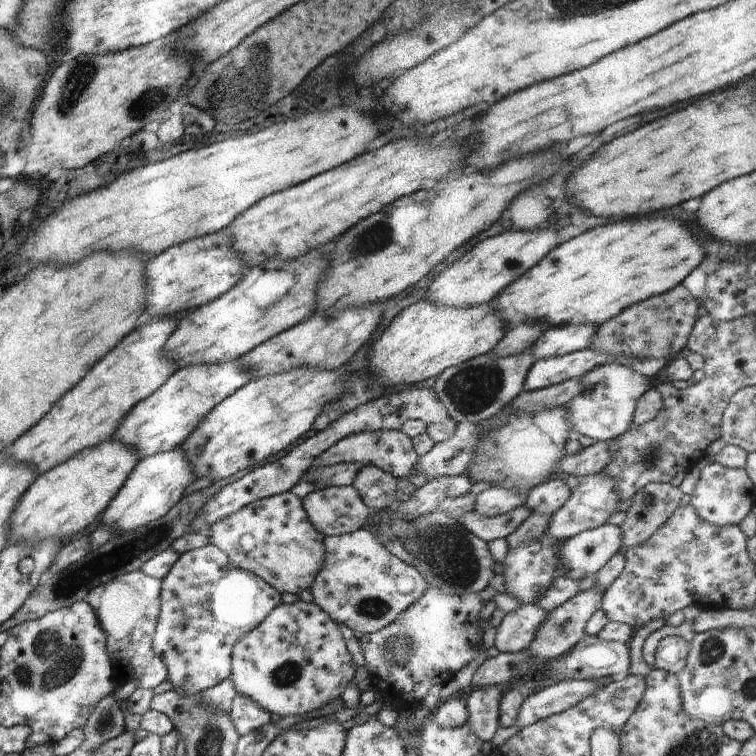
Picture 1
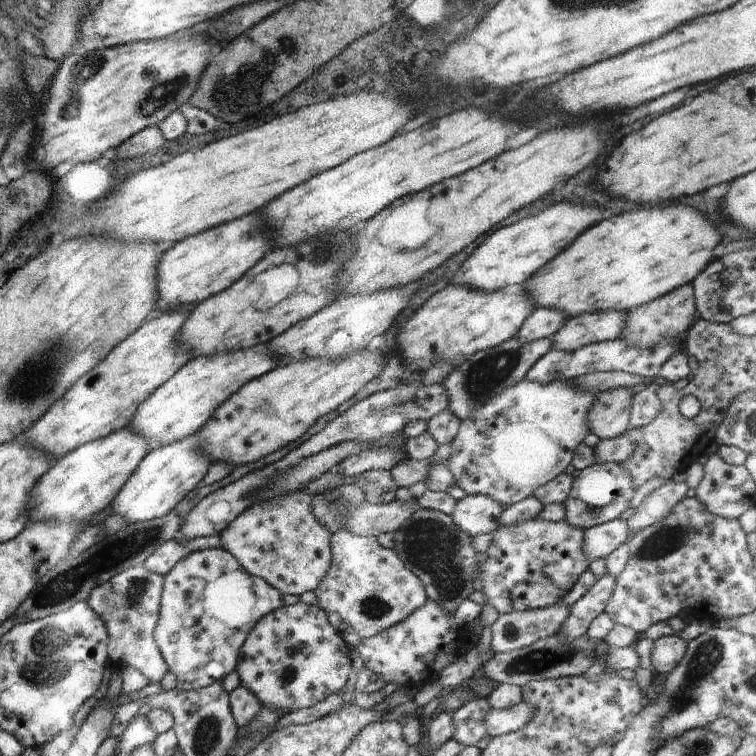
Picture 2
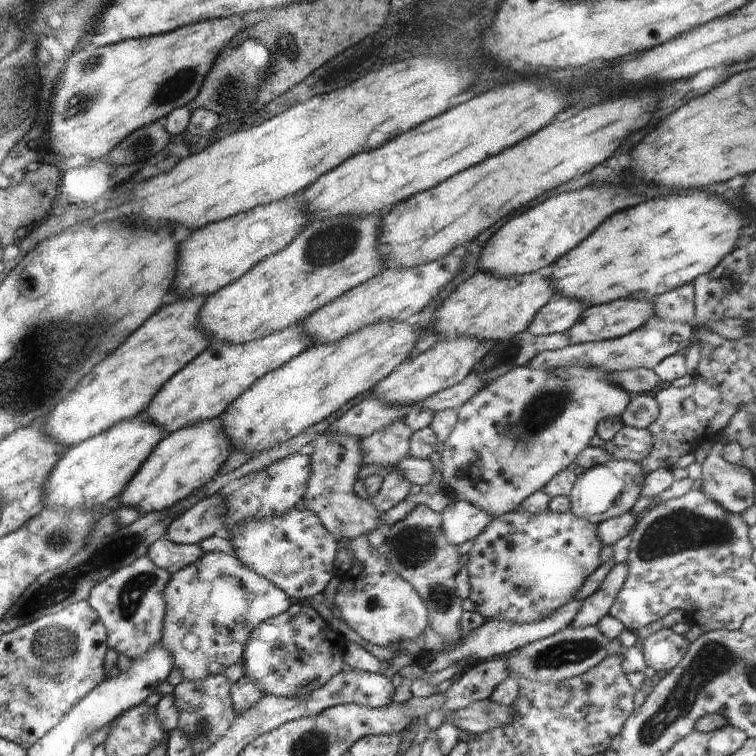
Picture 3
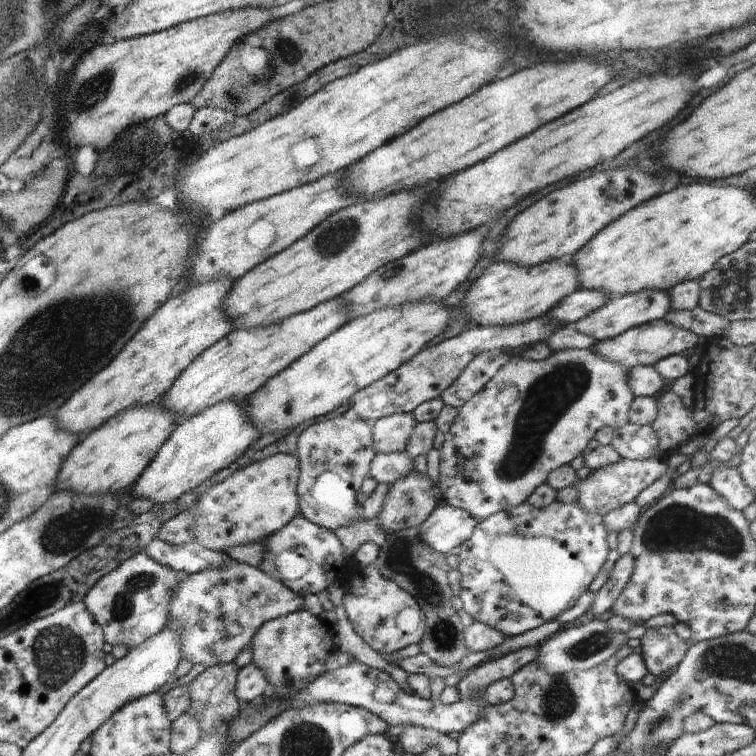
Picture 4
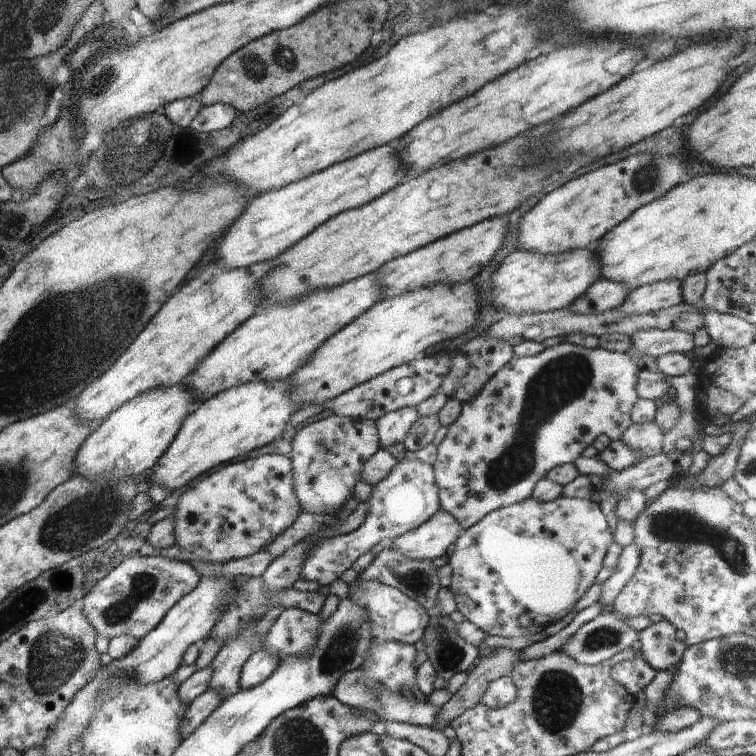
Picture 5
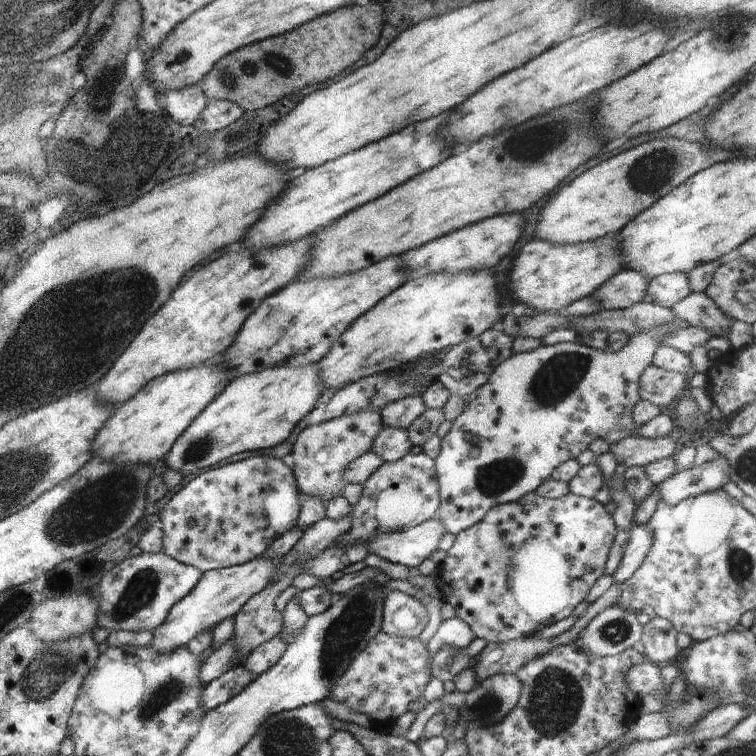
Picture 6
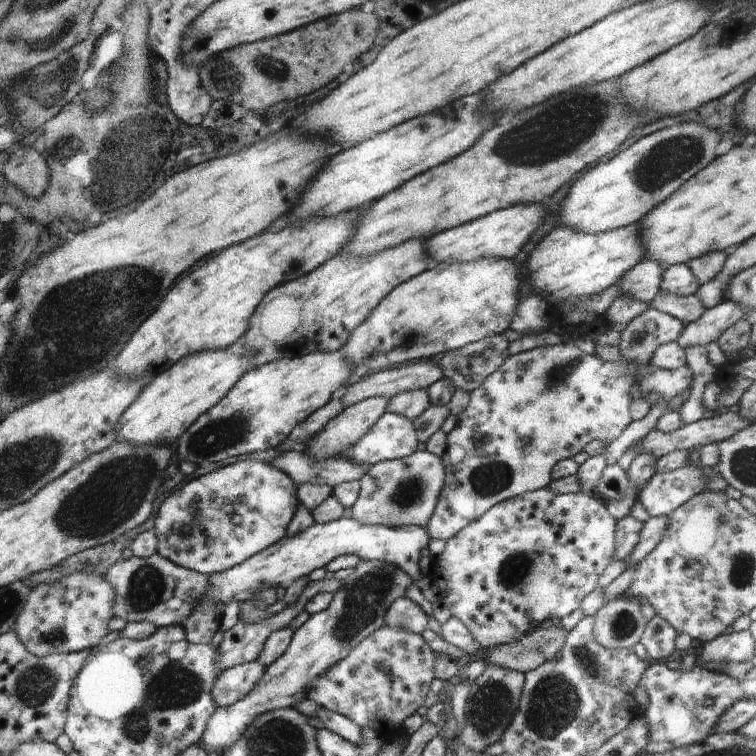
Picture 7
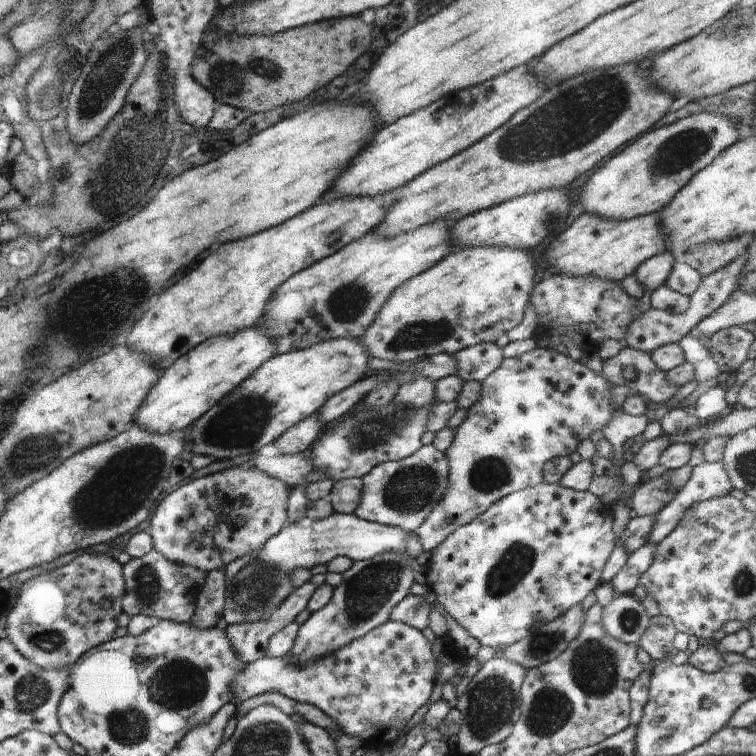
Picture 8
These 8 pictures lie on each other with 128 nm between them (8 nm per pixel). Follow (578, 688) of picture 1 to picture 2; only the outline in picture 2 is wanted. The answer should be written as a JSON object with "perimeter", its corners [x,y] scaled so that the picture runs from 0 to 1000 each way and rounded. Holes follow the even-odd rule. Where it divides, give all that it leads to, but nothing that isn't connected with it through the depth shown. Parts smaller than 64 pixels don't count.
{"perimeter":[[[692,927],[669,939],[649,937],[643,943],[644,971],[655,975],[656,972],[668,972],[688,966],[706,950],[706,942],[709,942],[709,937],[704,937],[701,931]]]}

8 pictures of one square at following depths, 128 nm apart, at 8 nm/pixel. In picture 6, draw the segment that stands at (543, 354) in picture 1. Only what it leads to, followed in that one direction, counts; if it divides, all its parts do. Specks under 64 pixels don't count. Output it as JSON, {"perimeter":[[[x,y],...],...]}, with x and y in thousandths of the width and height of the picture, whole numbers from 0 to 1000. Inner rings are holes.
{"perimeter":[[[906,361],[874,362],[858,372],[852,399],[888,406],[914,388]]]}

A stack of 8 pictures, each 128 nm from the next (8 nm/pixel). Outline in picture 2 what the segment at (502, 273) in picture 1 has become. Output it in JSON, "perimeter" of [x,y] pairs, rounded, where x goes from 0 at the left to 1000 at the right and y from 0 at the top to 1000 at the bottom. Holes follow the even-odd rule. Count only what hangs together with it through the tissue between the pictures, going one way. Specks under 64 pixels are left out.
{"perimeter":[[[730,270],[708,286],[690,288],[646,312],[628,328],[623,339],[619,339],[619,344],[608,349],[595,376],[608,376],[638,386],[653,386],[668,378],[692,376],[712,354],[728,347],[738,333],[751,328],[759,316],[780,302],[788,291],[794,292],[795,284],[794,275],[772,270]]]}

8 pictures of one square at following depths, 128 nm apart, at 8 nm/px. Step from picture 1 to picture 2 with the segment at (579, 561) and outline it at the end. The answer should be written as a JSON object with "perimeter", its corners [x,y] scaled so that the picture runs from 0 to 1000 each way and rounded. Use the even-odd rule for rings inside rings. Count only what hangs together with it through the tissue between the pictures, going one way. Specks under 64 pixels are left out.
{"perimeter":[[[812,687],[807,690],[780,697],[771,702],[770,730],[782,745],[791,738],[802,738],[821,720],[829,717],[833,701],[827,688]]]}

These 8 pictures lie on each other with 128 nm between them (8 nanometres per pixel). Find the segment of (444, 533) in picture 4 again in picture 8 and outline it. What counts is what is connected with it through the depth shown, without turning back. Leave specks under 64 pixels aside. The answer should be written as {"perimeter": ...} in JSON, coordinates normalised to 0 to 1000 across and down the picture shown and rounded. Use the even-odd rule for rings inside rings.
{"perimeter":[[[440,679],[431,687],[410,687],[378,692],[377,696],[360,709],[341,730],[341,739],[356,749],[385,759],[394,751],[413,753],[419,747],[434,746],[446,735],[459,735],[467,742],[491,739],[492,735],[509,729],[526,729],[541,741],[549,770],[563,772],[563,747],[554,747],[549,738],[537,730],[538,705],[529,698],[516,697],[474,685],[467,679]]]}

